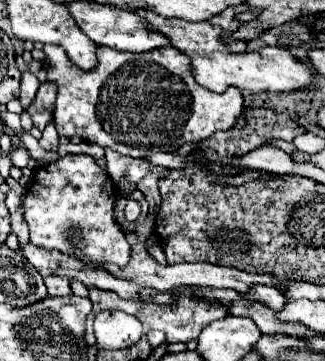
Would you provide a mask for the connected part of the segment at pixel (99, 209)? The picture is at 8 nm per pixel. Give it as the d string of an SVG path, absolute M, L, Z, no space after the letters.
M67 154L53 164L41 166L33 174L23 200L31 244L67 252L77 258L89 258L91 262L127 264L131 258L131 246L113 216L117 198L119 194L113 180L97 166L95 158L87 154Z

